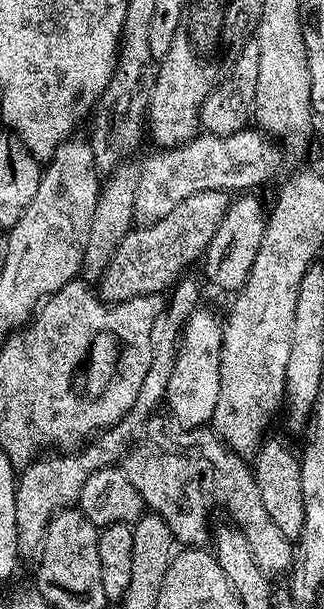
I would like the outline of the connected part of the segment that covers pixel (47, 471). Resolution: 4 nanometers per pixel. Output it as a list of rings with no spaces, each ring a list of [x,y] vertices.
[[[181,278],[171,288],[170,302],[165,306],[154,336],[152,364],[146,373],[146,381],[142,381],[142,389],[138,389],[138,401],[134,401],[124,422],[117,423],[115,427],[110,427],[107,431],[99,432],[91,442],[71,453],[41,454],[33,463],[28,464],[19,472],[16,481],[16,524],[18,525],[18,549],[21,556],[35,556],[39,552],[44,546],[44,534],[53,515],[57,511],[79,504],[82,485],[86,485],[86,477],[90,477],[90,473],[98,469],[113,466],[130,446],[130,440],[133,438],[131,437],[132,427],[146,422],[151,417],[152,410],[159,403],[161,406],[165,402],[170,385],[170,373],[174,373],[174,361],[182,328],[189,315],[201,306],[200,287],[194,280],[188,278]]]

